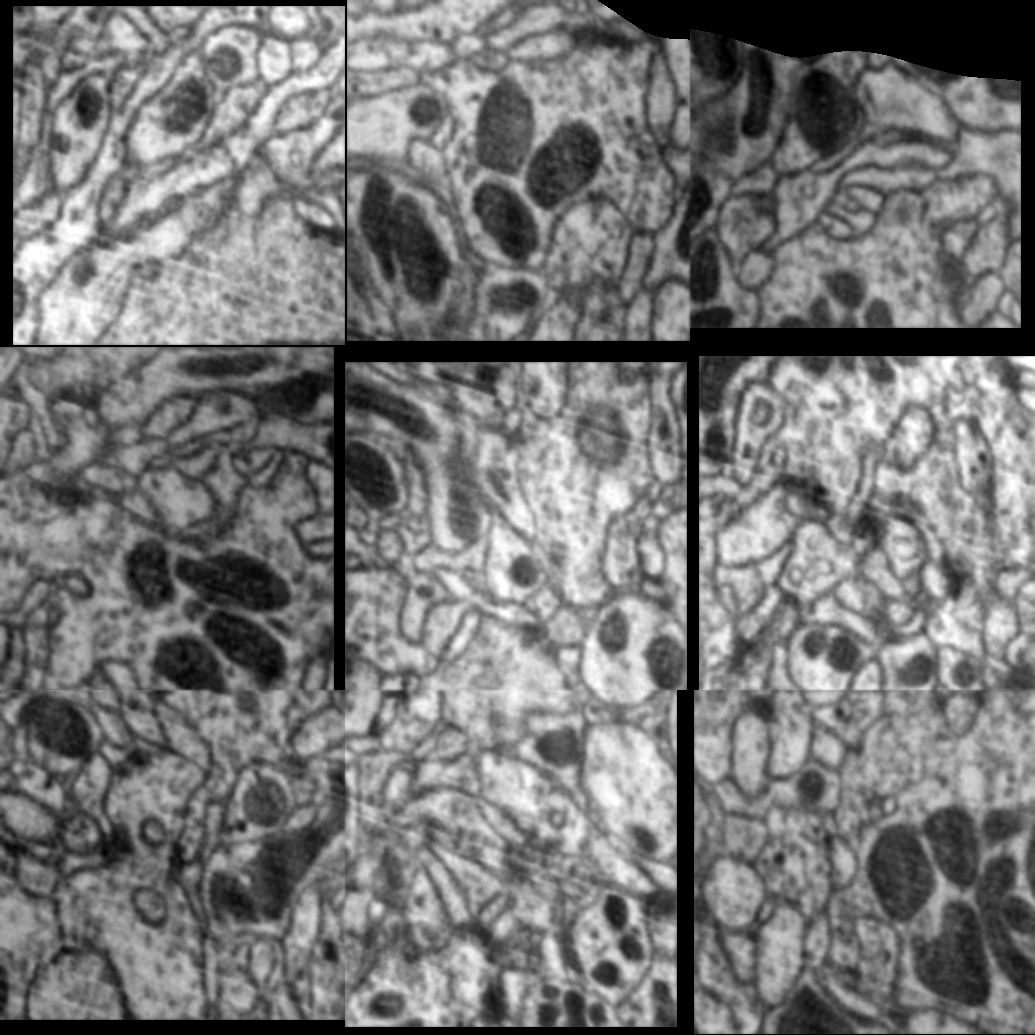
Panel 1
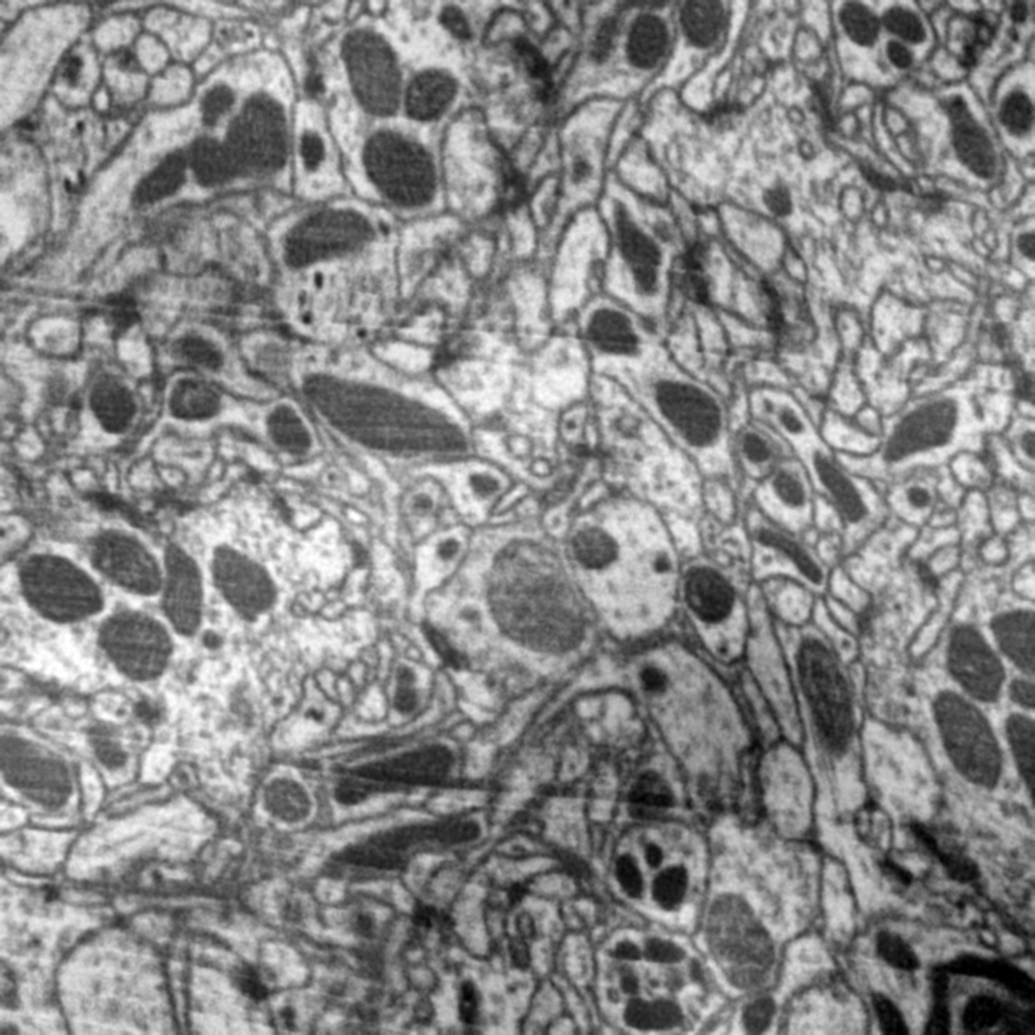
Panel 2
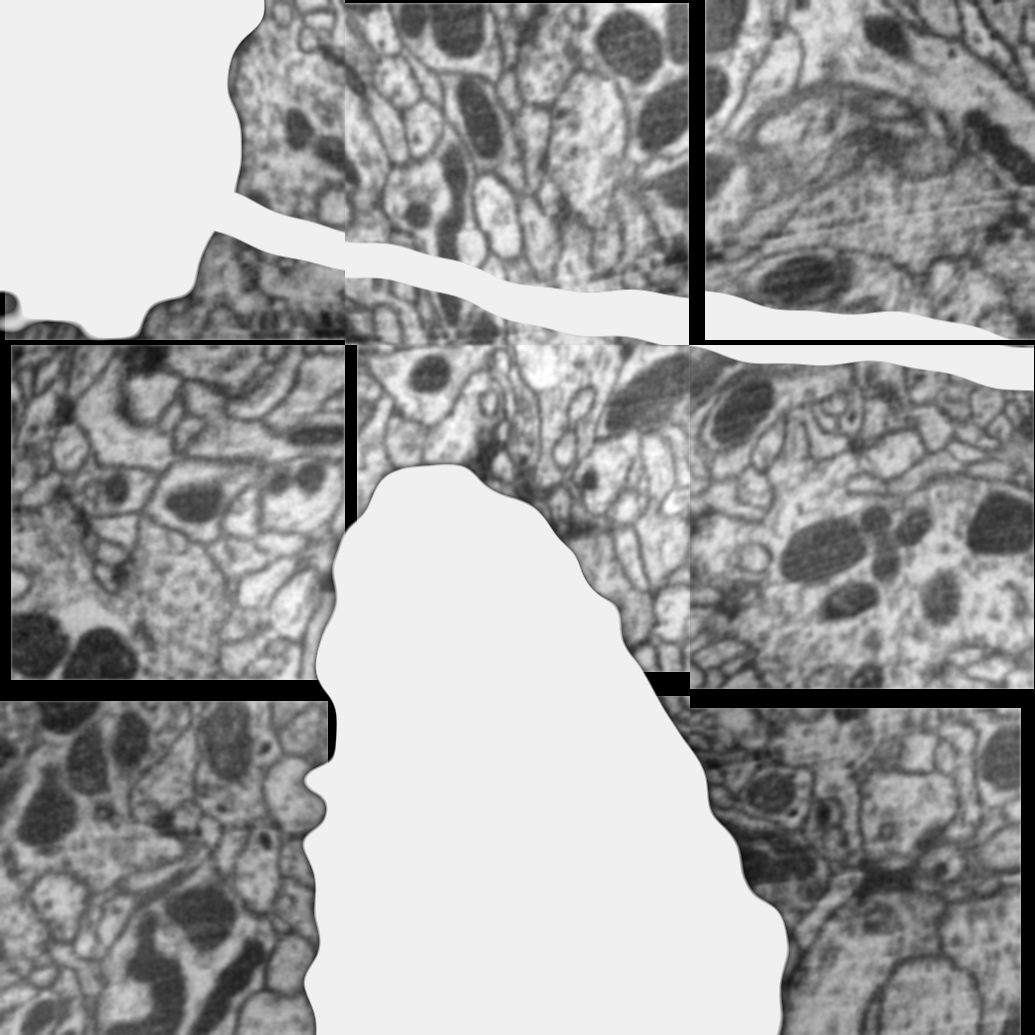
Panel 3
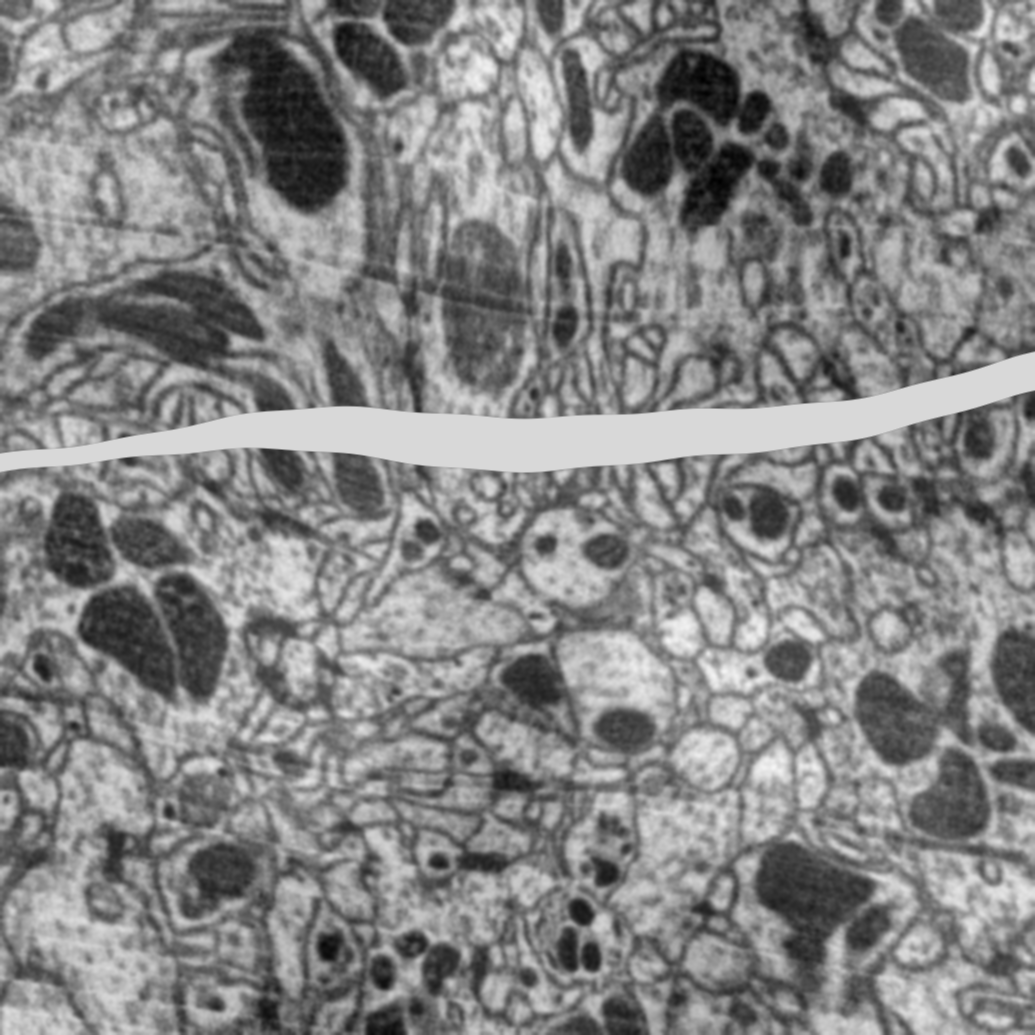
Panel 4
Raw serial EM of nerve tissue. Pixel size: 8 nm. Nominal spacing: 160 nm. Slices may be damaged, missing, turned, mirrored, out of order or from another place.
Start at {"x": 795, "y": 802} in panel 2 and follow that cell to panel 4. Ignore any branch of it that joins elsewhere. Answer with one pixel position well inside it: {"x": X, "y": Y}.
{"x": 706, "y": 755}

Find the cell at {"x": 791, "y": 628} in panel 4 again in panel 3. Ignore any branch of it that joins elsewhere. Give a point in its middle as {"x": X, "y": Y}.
{"x": 265, "y": 471}

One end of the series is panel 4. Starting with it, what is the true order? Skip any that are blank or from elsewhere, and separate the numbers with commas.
4, 1, 3, 2

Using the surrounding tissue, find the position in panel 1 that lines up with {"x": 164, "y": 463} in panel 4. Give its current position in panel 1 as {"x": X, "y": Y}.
{"x": 250, "y": 506}

